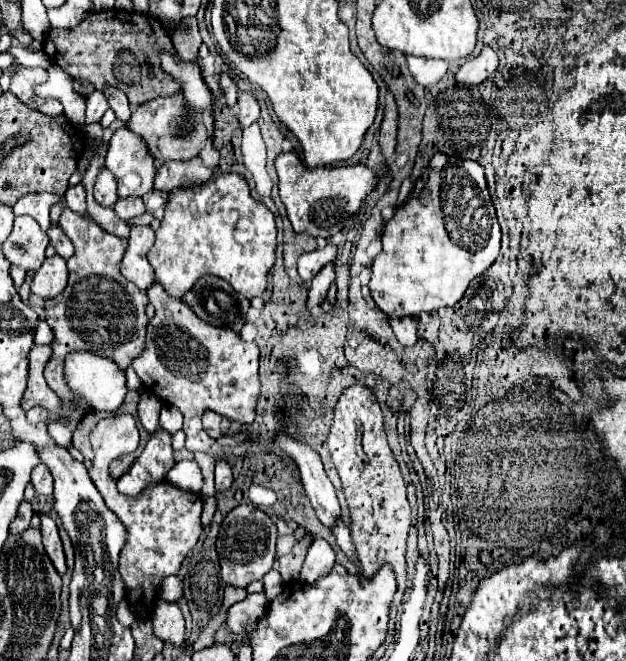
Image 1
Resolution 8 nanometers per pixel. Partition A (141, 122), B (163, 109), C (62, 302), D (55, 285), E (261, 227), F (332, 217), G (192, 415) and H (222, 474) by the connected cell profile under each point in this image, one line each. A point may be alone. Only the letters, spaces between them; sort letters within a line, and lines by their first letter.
A B
C
D
E
F
G
H

